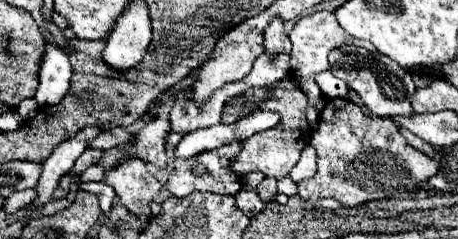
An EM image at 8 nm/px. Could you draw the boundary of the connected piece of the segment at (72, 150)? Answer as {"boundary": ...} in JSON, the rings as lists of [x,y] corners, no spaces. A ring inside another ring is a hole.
{"boundary":[[[86,127],[82,129],[76,137],[68,139],[68,141],[62,141],[60,145],[54,147],[52,155],[44,161],[44,167],[42,167],[42,175],[34,187],[34,191],[38,193],[38,197],[30,203],[32,209],[38,209],[42,205],[46,205],[50,201],[50,195],[54,193],[54,189],[58,187],[58,181],[62,175],[70,173],[74,161],[80,157],[80,153],[90,145],[90,141],[104,129],[98,129],[98,127]]]}

